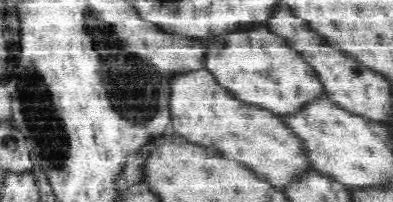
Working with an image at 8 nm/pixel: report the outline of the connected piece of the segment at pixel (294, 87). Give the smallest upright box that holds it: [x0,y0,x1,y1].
[208,29,328,116]

